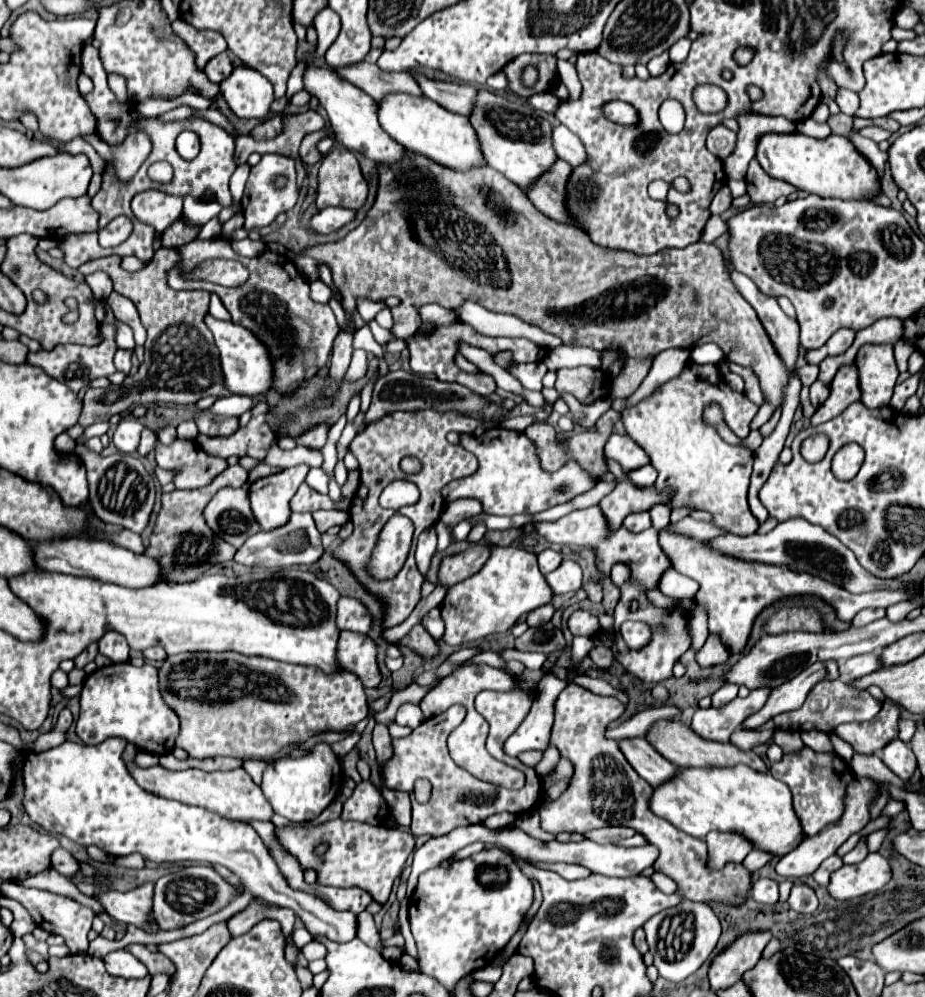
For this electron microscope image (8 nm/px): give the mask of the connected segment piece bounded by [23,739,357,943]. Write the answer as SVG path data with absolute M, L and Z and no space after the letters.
M107 739L99 745L65 741L45 753L29 753L23 767L23 785L27 815L49 833L65 835L85 847L95 845L115 857L141 853L155 863L219 863L225 865L253 897L293 909L313 937L321 935L337 943L347 943L357 933L357 917L353 913L337 911L319 897L289 887L275 859L249 823L157 797L135 785L121 761L121 739Z

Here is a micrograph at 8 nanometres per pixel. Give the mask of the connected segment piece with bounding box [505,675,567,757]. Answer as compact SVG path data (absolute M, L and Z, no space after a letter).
M545 675L539 681L537 695L527 717L521 721L519 729L505 741L505 751L511 757L517 757L523 751L545 751L549 745L551 725L553 725L553 705L559 691L565 687L565 681L559 681L553 675Z

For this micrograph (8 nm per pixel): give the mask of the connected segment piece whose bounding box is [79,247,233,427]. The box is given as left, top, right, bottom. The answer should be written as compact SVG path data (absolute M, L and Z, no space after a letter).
M161 247L159 251L155 251L153 261L137 273L123 271L119 265L121 257L117 255L95 259L79 267L83 275L89 275L99 269L105 271L113 281L113 289L133 301L133 305L139 311L141 323L149 333L145 343L145 361L141 363L135 375L125 377L121 385L111 385L109 389L89 389L85 393L83 411L79 417L81 427L89 427L97 421L107 421L111 415L123 413L135 403L195 405L201 397L207 395L215 395L215 397L233 395L225 387L219 351L213 343L213 335L203 323L203 317L207 315L207 307L209 307L209 293L171 289L165 281L165 275L175 265L175 261L179 261L179 253L175 249Z

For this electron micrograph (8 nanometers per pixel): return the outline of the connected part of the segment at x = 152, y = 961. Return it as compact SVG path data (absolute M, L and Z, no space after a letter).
M141 943L127 945L127 951L133 953L149 969L151 975L159 975L159 973L165 973L169 977L175 975L175 965L163 953L159 953L155 949L149 949L147 945L141 945Z

